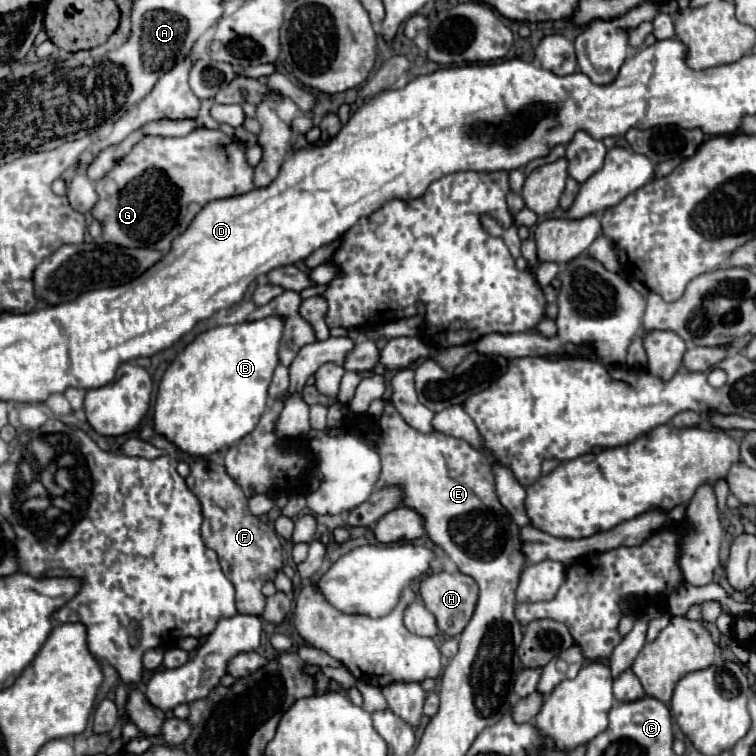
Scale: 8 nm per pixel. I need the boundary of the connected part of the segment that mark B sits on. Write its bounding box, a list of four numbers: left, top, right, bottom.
[154,315,284,455]

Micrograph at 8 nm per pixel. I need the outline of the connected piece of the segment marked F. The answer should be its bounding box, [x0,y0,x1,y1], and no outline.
[186,459,282,615]

